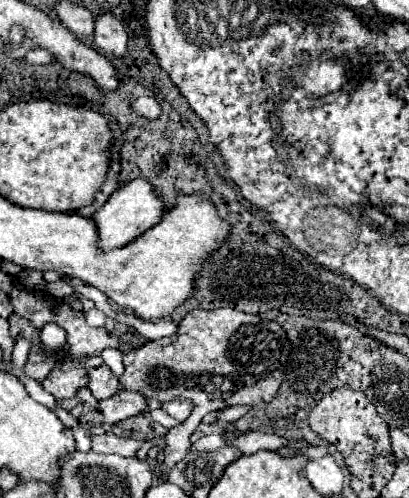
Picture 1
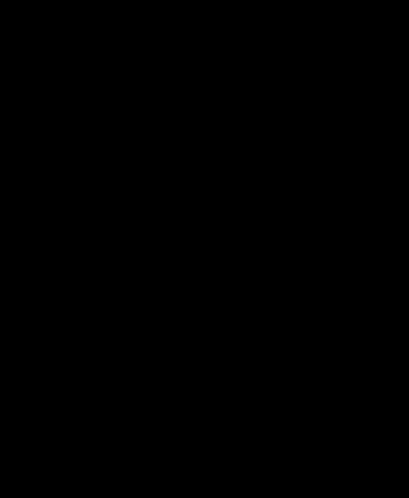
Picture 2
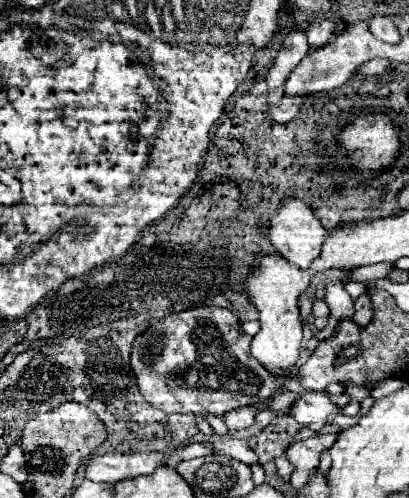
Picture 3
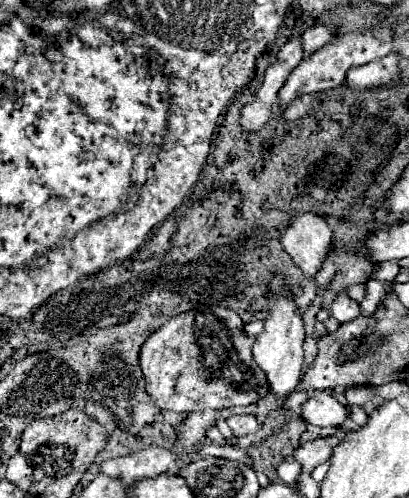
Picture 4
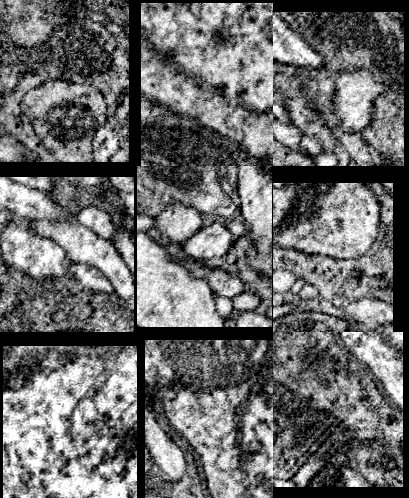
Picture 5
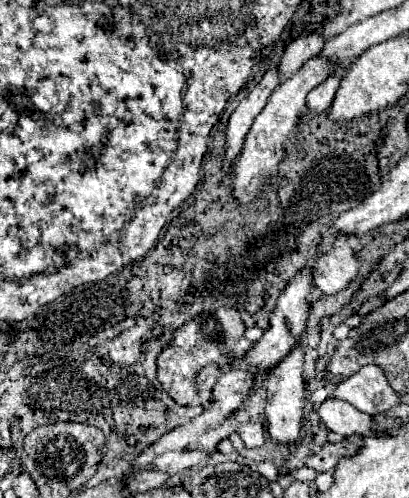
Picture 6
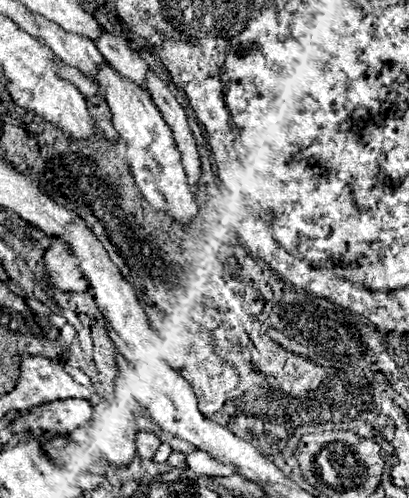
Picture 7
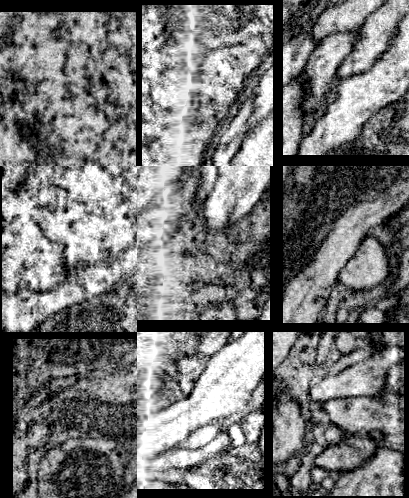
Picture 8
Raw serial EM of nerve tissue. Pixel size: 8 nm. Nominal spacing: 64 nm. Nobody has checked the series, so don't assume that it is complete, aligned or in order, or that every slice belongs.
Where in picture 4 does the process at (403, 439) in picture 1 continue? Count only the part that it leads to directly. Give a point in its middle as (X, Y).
(19, 473)

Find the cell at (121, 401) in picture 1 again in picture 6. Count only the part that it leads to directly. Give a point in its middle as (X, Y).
(342, 418)

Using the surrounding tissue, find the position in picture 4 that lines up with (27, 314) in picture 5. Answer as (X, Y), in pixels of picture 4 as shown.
(378, 137)

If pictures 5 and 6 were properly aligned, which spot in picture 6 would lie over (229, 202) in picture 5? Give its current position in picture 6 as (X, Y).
(314, 373)

